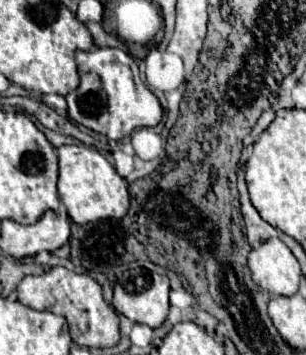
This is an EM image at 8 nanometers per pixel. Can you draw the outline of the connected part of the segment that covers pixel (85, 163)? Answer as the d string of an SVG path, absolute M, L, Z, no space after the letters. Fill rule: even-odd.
M61 145L59 155L59 197L67 207L69 217L77 225L89 221L125 217L129 209L129 191L127 181L113 169L113 165L95 149L87 145Z

